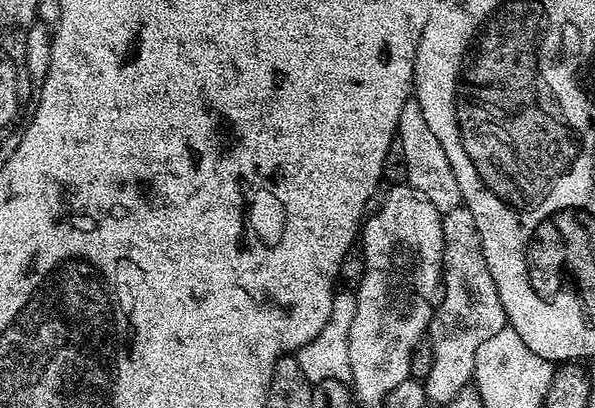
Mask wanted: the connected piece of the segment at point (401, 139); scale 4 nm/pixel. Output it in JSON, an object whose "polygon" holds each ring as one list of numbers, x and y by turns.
{"polygon":[[414,98,401,106,397,142,405,150,406,183,418,190,420,196,433,202,440,214,463,204,461,186,457,186,457,174,453,174,453,166,449,166,449,158,445,158,445,149,441,147,441,142,437,142,437,134,429,130,429,122,425,122,425,114,421,114,419,101]]}

